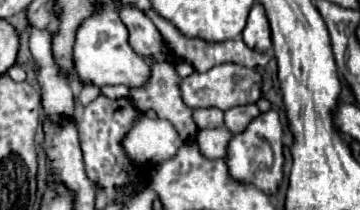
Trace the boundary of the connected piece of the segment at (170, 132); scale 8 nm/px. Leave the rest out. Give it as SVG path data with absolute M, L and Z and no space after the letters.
M142 116L124 140L126 154L134 164L158 164L176 154L182 146L178 132L166 120L150 120Z

